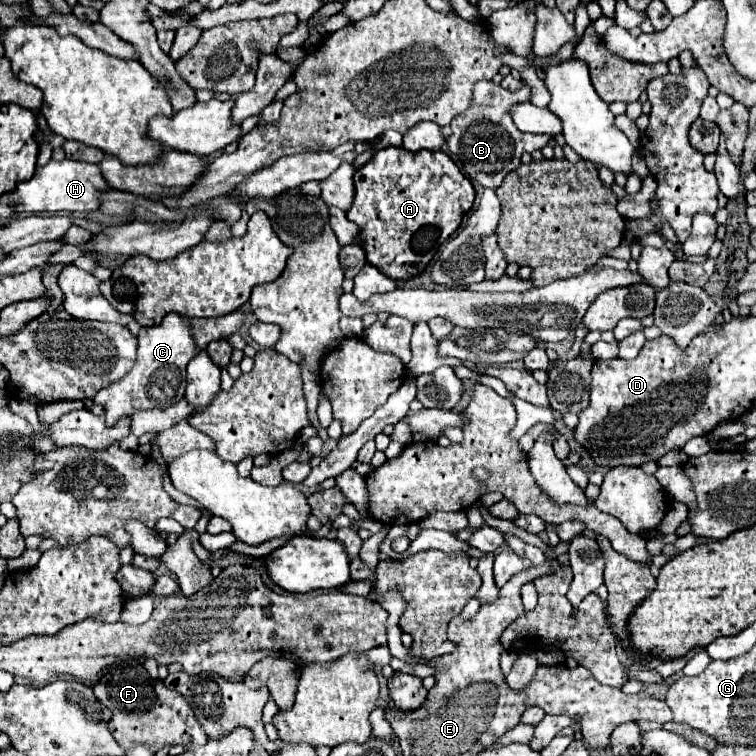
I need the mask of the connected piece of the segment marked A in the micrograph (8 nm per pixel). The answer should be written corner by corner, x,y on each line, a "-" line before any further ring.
385,147
355,171
355,201
347,213
347,219
361,227
361,245
371,265
391,279
411,279
425,271
437,249
461,225
461,219
465,211
473,207
473,201
475,189
471,181
459,171
447,153
409,153
403,147

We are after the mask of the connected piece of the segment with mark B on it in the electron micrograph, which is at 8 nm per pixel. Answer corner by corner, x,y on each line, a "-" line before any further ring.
477,81
477,85
473,87
473,101
469,109
461,113
461,117
455,117
451,121
453,135
447,139
449,151
459,157
459,161
463,163
463,173
471,181
479,181
483,187
497,189
505,177
503,171
509,173
517,169
523,153
541,151
547,145
547,141
552,138
547,134
521,133
513,125
513,121
509,121
511,105
519,101
527,101
529,93
531,91
525,85
523,89
509,93
507,89
503,89
501,85
493,81

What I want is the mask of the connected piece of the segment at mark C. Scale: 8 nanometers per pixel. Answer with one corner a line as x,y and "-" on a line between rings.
169,313
159,325
143,327
137,335
137,363
135,367
119,381
95,395
95,403
103,405
107,427
115,425
121,417
131,417
133,411
141,409
167,409
183,399
185,393
185,367
193,355
197,355
197,345
193,343
189,319

